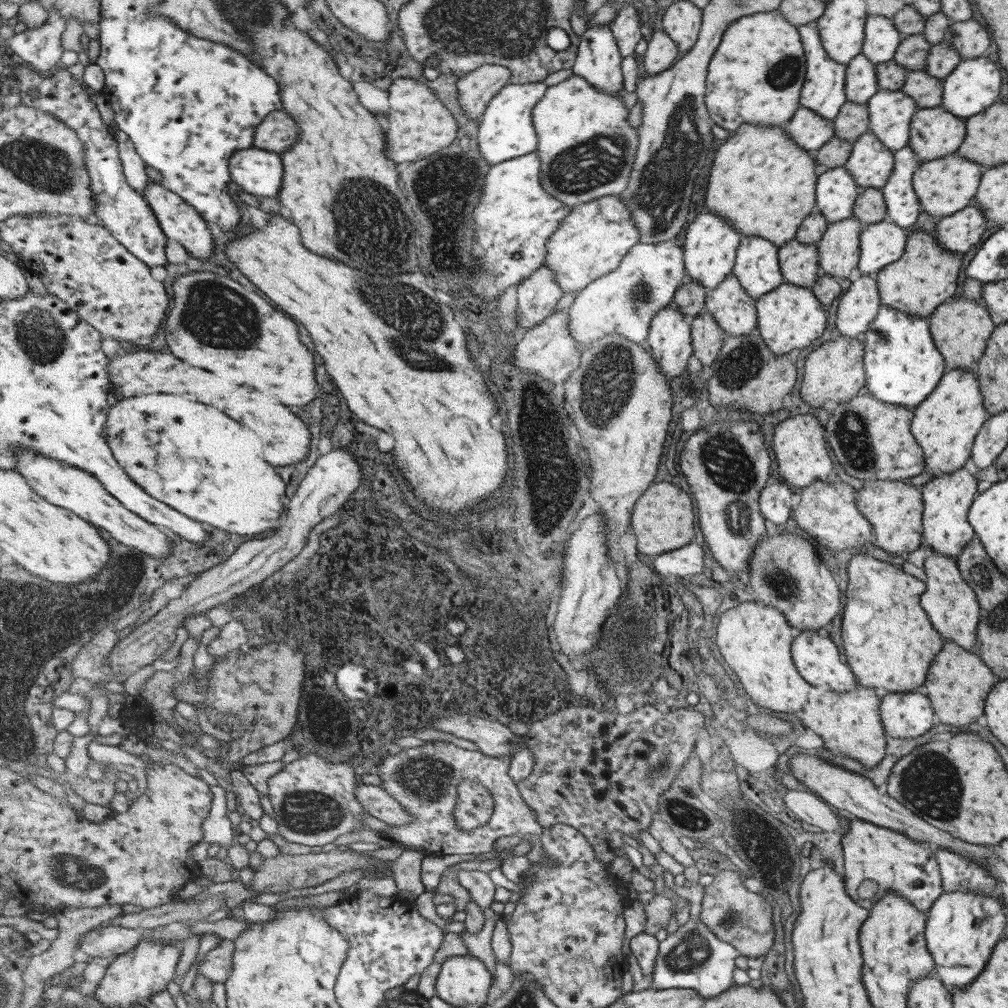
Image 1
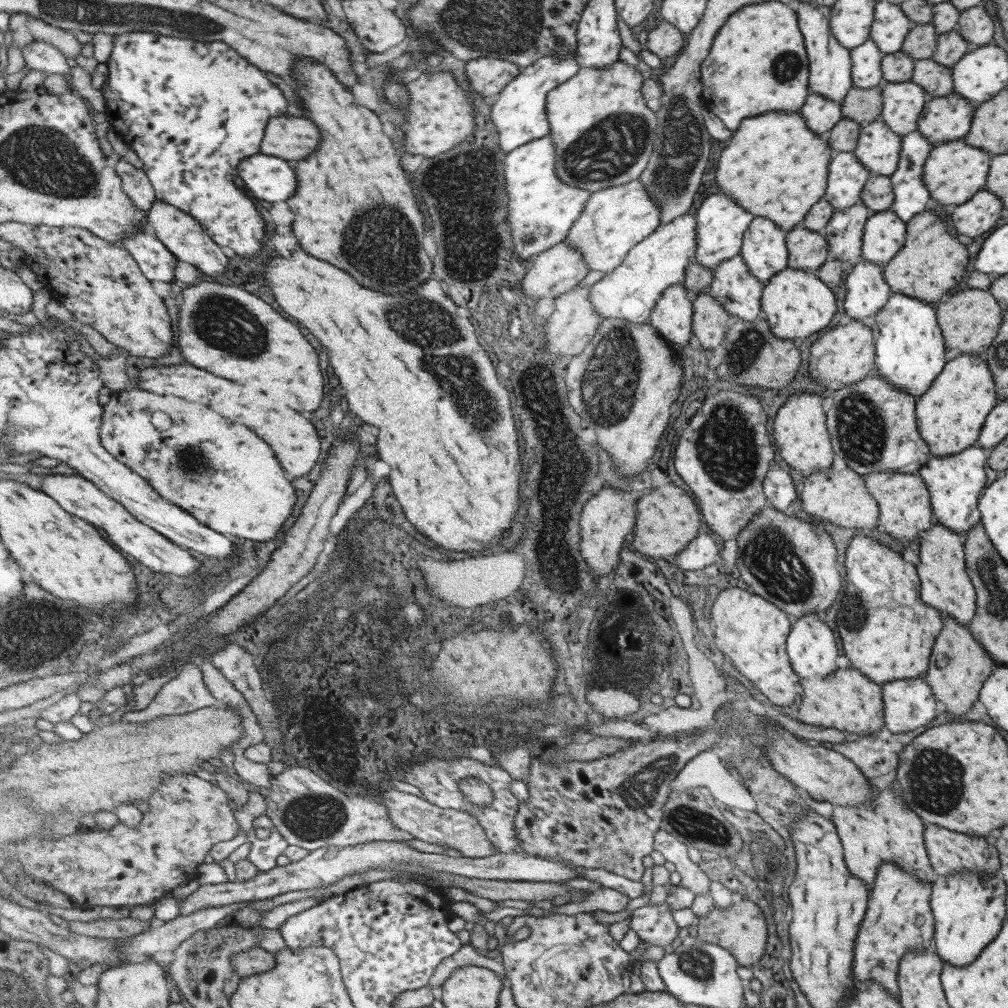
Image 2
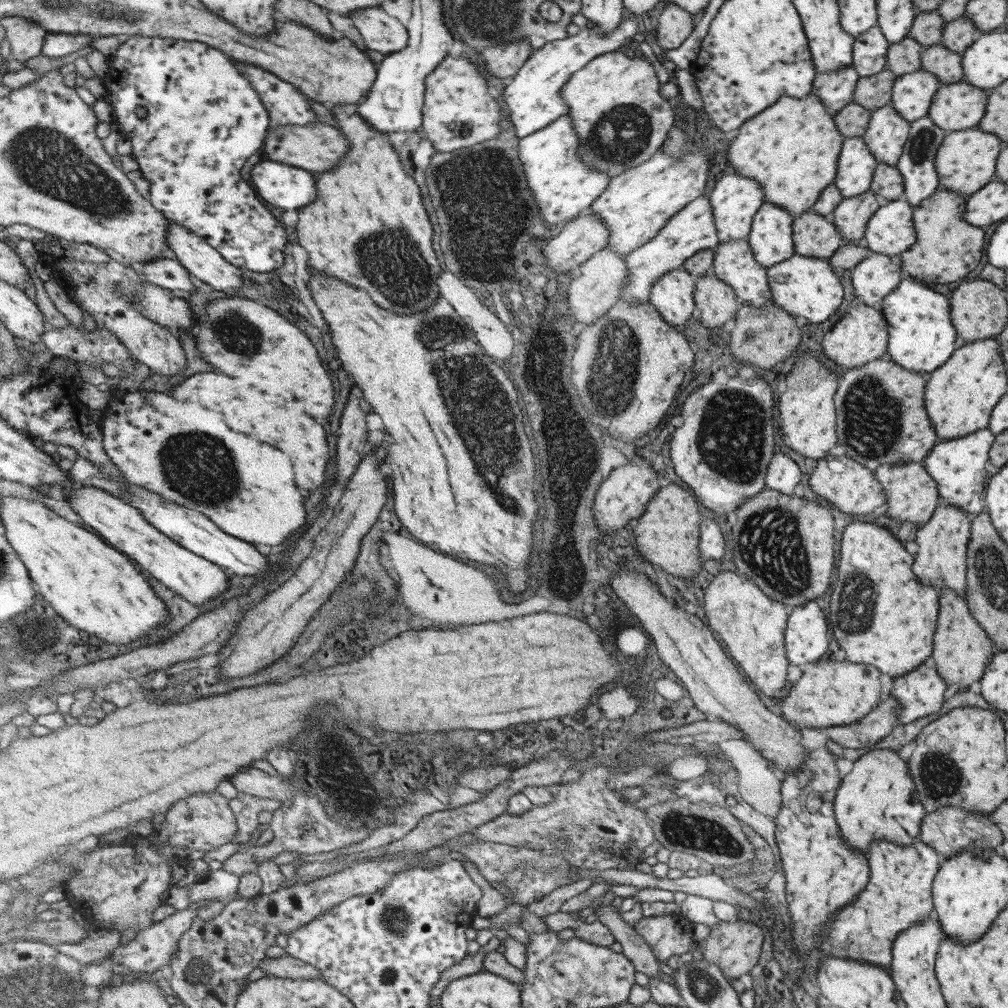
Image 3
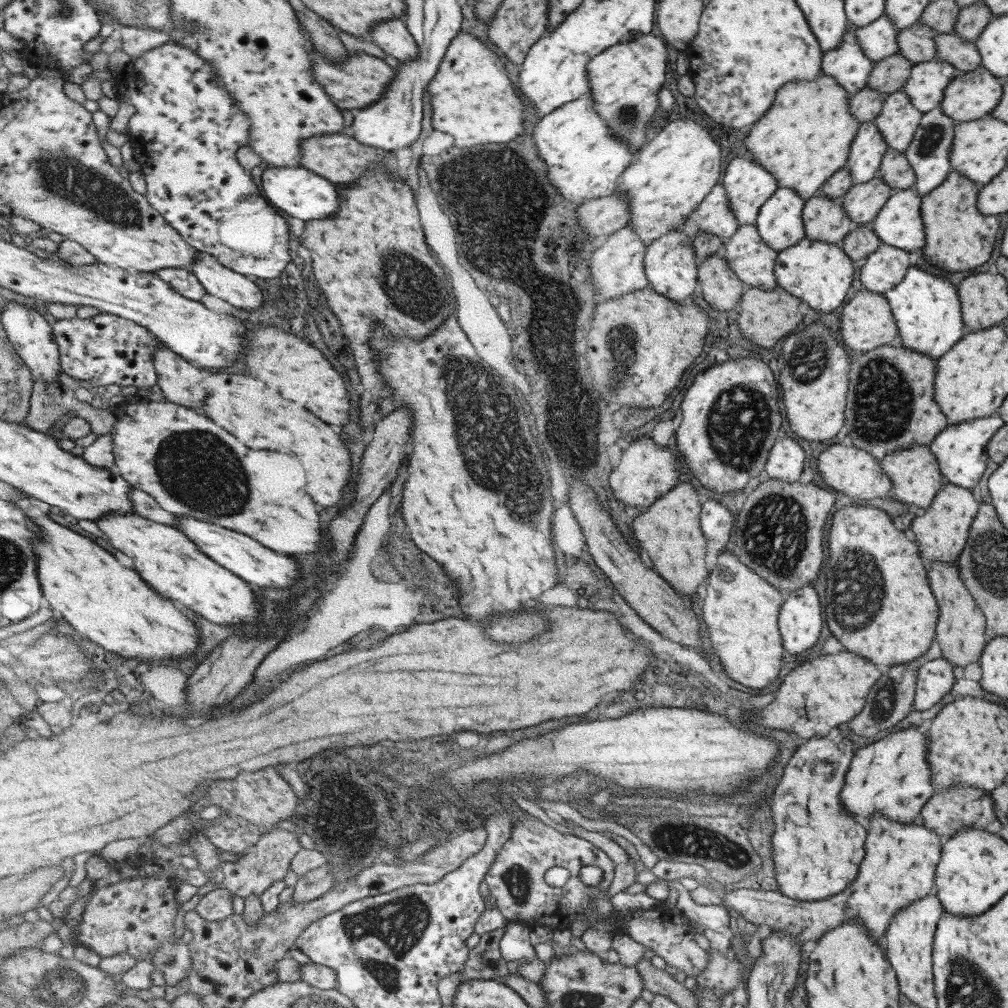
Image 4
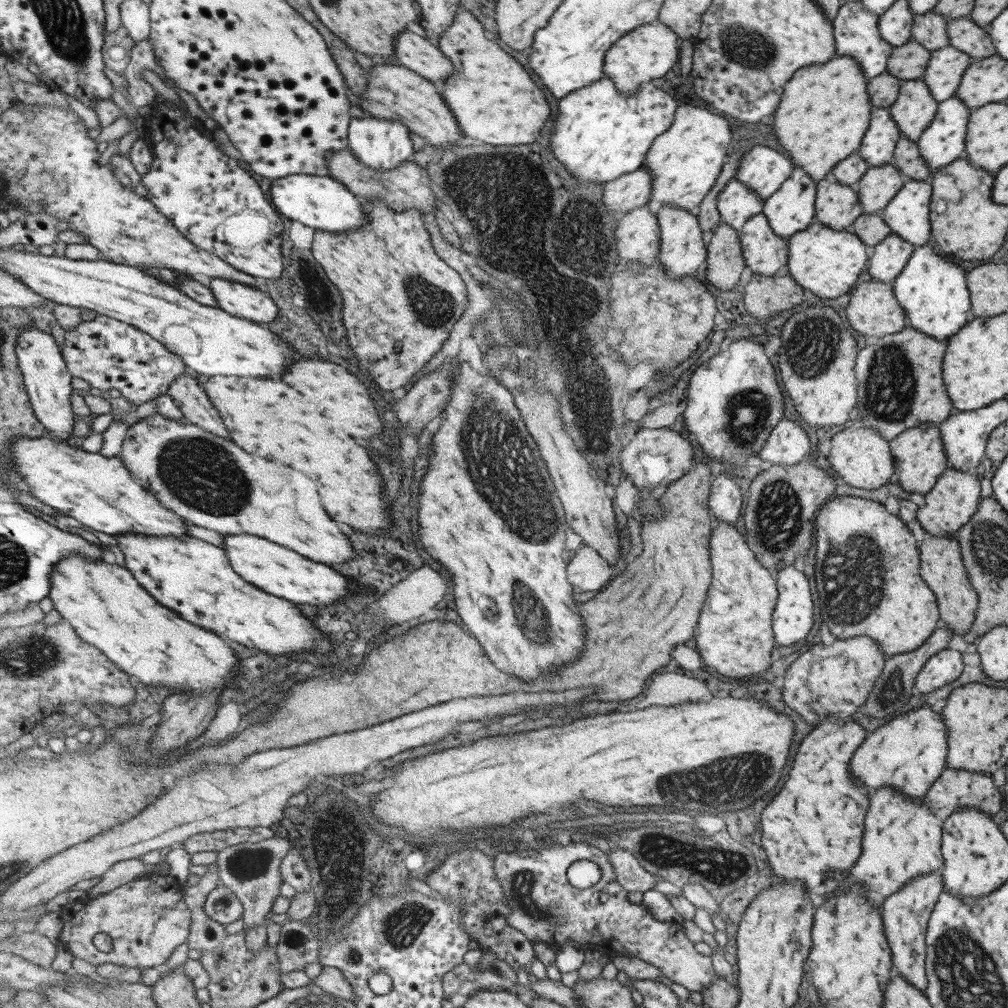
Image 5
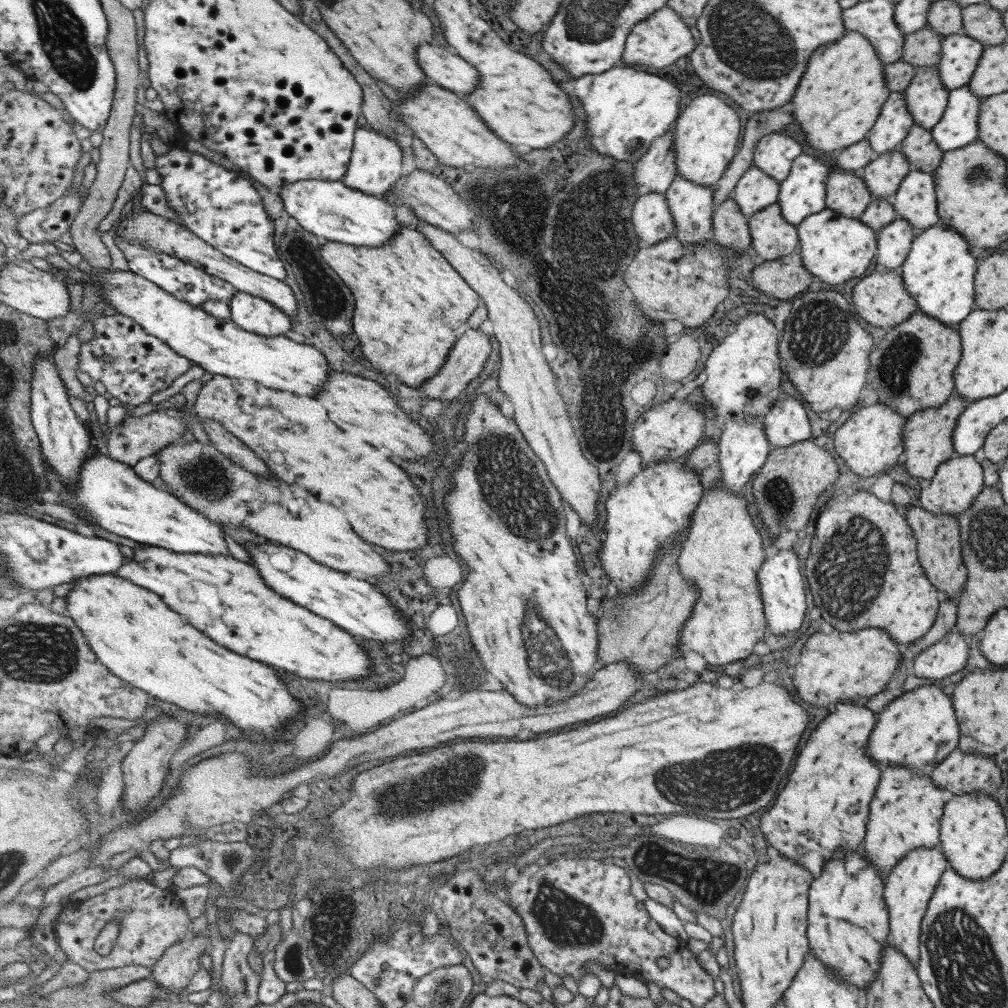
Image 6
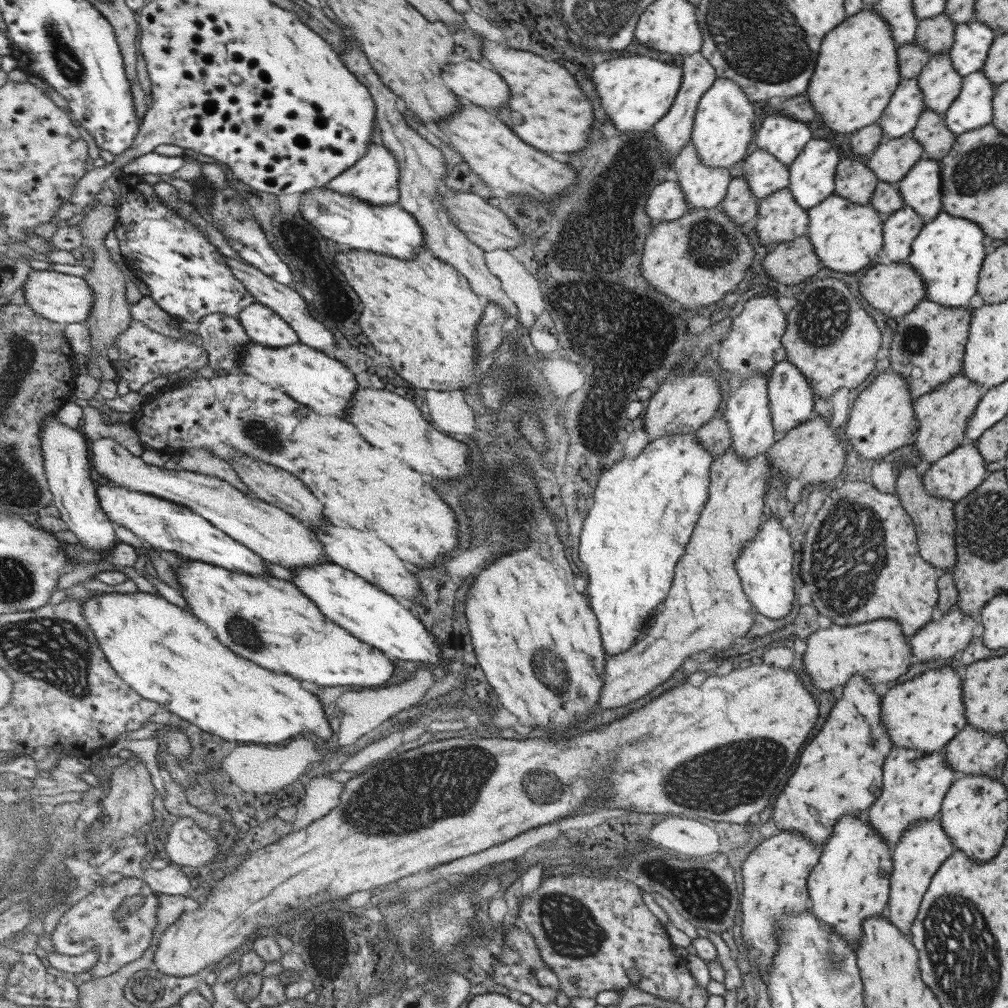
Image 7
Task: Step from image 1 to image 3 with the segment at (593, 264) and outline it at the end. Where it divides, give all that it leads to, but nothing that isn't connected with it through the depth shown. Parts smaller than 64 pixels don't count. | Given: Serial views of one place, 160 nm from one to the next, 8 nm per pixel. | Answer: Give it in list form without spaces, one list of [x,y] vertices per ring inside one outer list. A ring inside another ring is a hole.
[[[699,144],[686,156],[668,154],[662,146],[651,161],[611,178],[607,190],[590,208],[610,230],[607,247],[626,257],[653,240],[673,215],[703,196],[708,164],[703,155],[703,146]]]

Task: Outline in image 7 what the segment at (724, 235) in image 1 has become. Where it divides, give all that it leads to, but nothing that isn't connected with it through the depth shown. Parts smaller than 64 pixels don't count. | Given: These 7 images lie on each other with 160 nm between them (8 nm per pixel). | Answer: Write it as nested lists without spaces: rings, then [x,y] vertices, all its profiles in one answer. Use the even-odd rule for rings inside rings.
[[[772,112],[761,119],[755,131],[754,146],[775,156],[775,161],[787,167],[811,139],[806,121],[791,120],[780,112]]]

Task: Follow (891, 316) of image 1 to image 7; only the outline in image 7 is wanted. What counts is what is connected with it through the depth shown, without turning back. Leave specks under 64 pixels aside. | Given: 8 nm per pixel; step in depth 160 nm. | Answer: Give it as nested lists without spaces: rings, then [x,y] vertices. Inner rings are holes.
[[[943,210],[921,227],[912,240],[906,263],[916,272],[927,300],[947,308],[969,307],[971,296],[976,293],[978,272],[983,253],[983,231],[978,224],[949,216]]]

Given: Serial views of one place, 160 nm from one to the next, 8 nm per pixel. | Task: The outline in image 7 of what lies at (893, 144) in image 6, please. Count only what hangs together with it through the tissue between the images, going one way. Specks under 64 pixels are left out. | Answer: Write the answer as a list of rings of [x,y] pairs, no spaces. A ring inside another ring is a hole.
[[[900,79],[885,110],[876,120],[880,131],[886,136],[883,140],[901,138],[910,133],[924,109],[923,95],[916,79]]]

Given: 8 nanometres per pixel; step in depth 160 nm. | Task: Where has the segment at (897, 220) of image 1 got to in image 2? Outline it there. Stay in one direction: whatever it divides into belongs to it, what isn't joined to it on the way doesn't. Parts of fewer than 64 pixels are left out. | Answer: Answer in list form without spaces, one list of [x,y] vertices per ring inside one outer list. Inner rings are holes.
[[[915,129],[901,137],[899,159],[895,171],[888,177],[891,183],[892,210],[903,222],[922,212],[927,204],[927,189],[922,183],[923,164],[933,144]]]

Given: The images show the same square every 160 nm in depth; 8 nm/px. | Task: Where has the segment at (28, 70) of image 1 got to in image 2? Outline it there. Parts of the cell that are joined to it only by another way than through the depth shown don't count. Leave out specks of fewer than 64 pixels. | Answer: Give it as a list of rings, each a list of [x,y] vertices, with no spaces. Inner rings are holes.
[[[150,227],[127,235],[122,246],[138,260],[139,266],[149,280],[161,280],[170,284],[171,280],[176,278],[179,258]]]

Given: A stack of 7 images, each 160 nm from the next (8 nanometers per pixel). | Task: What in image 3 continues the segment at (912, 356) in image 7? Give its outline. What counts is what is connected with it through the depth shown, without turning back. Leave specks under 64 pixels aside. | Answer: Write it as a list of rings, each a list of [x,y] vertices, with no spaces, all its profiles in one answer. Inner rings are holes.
[[[886,356],[844,371],[832,398],[836,414],[836,445],[843,448],[844,455],[871,471],[885,464],[922,462],[937,442],[935,431],[923,407],[926,377],[927,374],[923,372],[911,372],[897,366]]]

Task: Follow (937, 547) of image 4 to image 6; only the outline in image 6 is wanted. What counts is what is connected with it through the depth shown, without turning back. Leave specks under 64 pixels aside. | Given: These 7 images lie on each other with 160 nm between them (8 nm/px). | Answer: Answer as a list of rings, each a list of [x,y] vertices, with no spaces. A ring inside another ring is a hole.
[[[971,454],[950,458],[939,464],[935,474],[929,480],[929,485],[919,489],[918,506],[929,513],[938,512],[941,515],[956,517],[963,511],[967,511],[983,487],[981,466]]]

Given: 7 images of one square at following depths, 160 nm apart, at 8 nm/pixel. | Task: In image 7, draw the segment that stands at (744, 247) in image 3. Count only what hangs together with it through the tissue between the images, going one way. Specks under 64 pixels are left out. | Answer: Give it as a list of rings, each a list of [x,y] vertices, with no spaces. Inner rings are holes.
[[[787,187],[766,196],[764,200],[759,200],[756,207],[758,221],[755,224],[755,236],[763,245],[773,244],[773,242],[787,242],[802,234],[806,234],[807,210],[801,208],[793,200],[790,190]]]

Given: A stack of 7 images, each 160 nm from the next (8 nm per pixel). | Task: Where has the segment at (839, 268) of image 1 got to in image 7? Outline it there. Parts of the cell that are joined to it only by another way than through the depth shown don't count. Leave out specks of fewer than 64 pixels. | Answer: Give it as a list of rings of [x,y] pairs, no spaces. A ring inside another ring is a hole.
[[[907,133],[901,138],[882,140],[867,156],[867,169],[883,182],[897,184],[923,158],[920,144]]]

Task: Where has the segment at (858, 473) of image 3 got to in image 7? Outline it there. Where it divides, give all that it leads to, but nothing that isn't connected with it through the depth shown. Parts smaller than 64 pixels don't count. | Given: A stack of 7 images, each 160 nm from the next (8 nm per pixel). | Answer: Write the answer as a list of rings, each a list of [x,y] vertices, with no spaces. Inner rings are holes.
[[[887,367],[857,395],[845,421],[845,438],[853,450],[867,460],[879,461],[889,452],[911,442],[916,431],[916,419],[906,382]]]

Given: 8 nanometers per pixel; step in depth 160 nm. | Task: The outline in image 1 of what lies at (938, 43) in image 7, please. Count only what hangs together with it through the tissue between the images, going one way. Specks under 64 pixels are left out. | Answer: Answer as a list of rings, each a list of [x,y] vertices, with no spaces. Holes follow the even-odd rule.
[[[845,102],[831,121],[833,136],[854,142],[865,134],[868,131],[869,120],[866,105]]]

